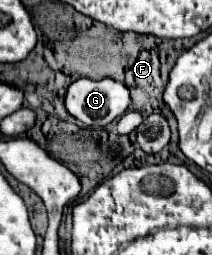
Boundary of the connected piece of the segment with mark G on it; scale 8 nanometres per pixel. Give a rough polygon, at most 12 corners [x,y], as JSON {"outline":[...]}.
{"outline":[[79,78],[65,106],[85,126],[105,128],[131,108],[113,78]]}

